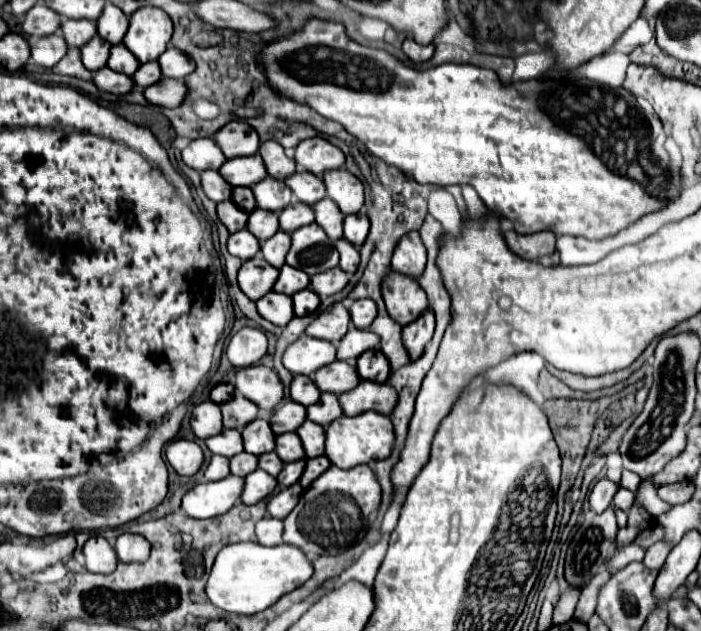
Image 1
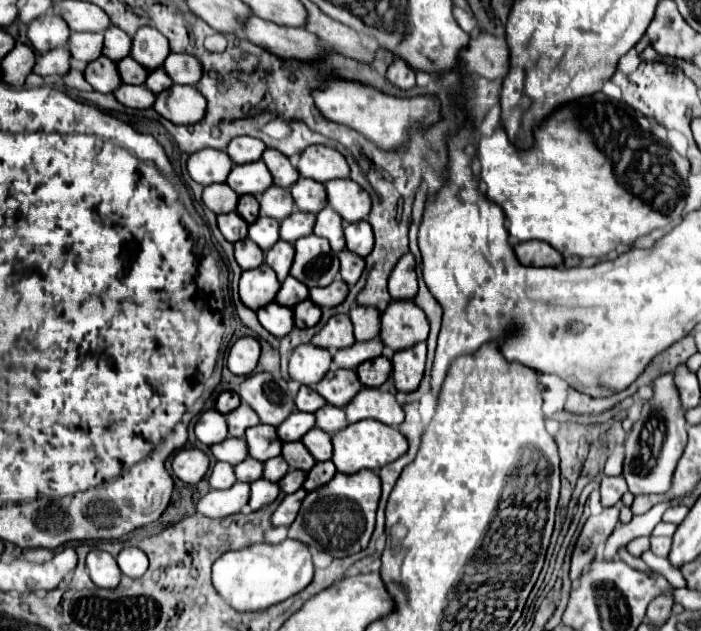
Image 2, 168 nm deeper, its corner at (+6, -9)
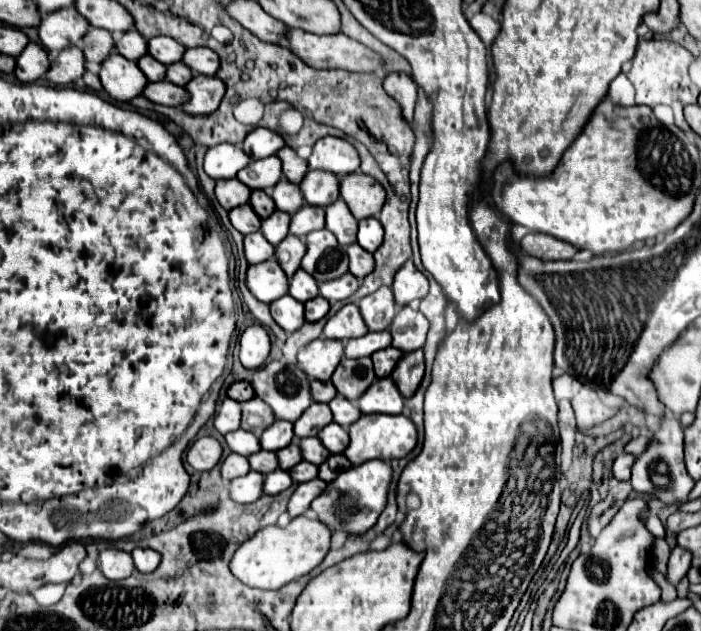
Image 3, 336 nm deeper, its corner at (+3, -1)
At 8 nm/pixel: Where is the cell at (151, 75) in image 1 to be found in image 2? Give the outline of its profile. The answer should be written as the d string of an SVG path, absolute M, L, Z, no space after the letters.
M158 68L158 70L152 70L152 72L148 74L144 86L146 86L150 92L160 94L160 90L166 90L168 86L172 86L172 80L168 78L168 74L164 74L162 68Z

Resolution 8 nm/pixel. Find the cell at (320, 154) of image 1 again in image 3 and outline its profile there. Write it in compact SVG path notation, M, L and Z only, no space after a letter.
M327 136L321 138L313 146L313 154L309 158L309 168L329 170L337 176L347 176L357 172L361 166L361 158L357 150L343 138Z

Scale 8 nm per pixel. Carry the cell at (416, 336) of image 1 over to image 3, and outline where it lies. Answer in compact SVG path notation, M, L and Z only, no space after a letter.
M415 350L415 352L403 356L403 362L399 362L399 366L393 370L391 378L395 380L399 392L405 398L411 398L423 380L423 372L425 372L423 350Z

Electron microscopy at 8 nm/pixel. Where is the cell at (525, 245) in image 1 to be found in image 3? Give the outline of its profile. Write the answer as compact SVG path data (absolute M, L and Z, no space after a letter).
M529 232L521 242L519 242L521 250L533 258L539 258L543 262L549 260L571 260L577 252L575 246L557 240L549 234L539 234L539 232Z

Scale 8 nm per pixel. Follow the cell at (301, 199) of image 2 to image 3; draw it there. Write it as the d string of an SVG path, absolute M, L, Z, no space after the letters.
M309 170L299 186L311 206L325 208L339 198L339 178L325 170Z

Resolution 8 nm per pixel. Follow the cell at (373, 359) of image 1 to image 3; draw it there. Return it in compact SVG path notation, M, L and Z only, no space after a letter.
M393 346L375 352L375 354L371 356L373 366L375 366L375 374L377 374L379 378L383 378L383 376L391 376L393 368L397 366L397 362L399 362L401 358L403 358L403 352L401 352L401 350L395 350Z

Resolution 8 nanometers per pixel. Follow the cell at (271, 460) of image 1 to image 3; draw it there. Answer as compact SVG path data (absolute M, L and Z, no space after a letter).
M295 438L289 446L285 446L283 450L279 450L277 456L279 456L279 468L283 468L283 470L289 470L291 466L299 464L303 460L301 448L299 448L299 440Z

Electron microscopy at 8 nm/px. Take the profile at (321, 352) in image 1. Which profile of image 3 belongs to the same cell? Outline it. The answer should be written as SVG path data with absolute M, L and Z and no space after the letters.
M317 338L311 344L307 344L299 352L299 364L307 372L307 376L315 380L329 380L335 372L335 366L339 364L343 356L343 342L341 340L327 340Z

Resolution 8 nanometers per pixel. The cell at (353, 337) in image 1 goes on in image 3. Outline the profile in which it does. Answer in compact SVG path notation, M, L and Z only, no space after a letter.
M383 330L383 332L369 332L361 338L353 338L345 342L345 356L347 358L363 358L363 356L371 356L377 350L383 350L391 346L391 332Z

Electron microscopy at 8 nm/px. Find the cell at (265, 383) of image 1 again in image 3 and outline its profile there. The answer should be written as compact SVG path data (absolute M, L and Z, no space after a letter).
M269 362L255 370L251 384L255 394L273 408L279 420L295 422L313 404L309 378L299 364L287 368L281 362Z

